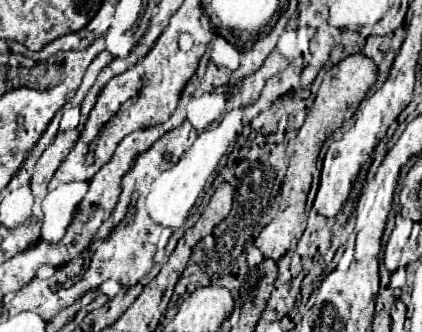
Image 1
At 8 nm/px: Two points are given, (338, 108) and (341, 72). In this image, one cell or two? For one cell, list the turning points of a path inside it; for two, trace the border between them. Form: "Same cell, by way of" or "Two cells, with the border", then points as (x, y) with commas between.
Same cell, by way of (343, 90)

